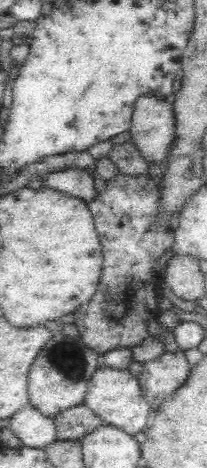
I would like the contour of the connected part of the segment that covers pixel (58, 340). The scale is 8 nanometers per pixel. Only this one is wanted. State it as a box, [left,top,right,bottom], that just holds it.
[28,335,102,418]

